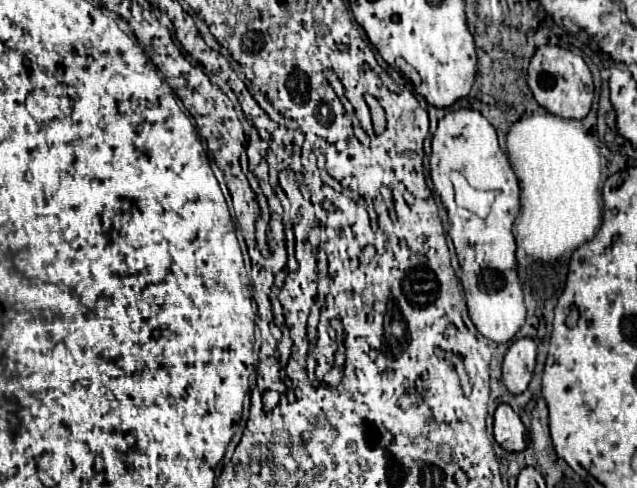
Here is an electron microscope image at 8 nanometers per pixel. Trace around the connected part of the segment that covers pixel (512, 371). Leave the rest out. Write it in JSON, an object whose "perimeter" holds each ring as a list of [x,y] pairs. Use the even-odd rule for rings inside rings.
{"perimeter":[[[516,339],[502,365],[502,383],[514,395],[524,393],[536,365],[536,343],[532,339]]]}

